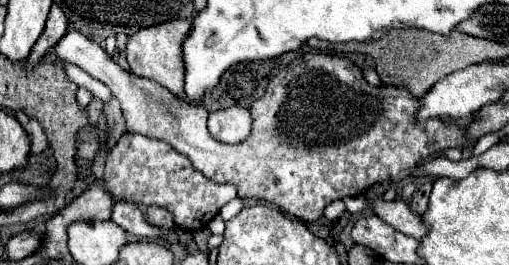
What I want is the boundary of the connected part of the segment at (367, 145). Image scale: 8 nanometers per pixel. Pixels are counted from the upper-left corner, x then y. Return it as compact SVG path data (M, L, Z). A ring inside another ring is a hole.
M71 29L57 41L53 53L67 63L79 65L91 77L105 83L111 93L121 101L123 117L127 121L127 131L141 133L151 139L159 139L175 147L175 151L183 153L191 159L193 167L201 171L215 183L231 183L237 187L237 195L241 199L255 199L267 201L277 205L279 209L299 217L305 223L315 223L323 219L323 211L329 203L343 199L343 197L357 197L363 195L373 183L385 179L403 179L407 177L409 169L417 167L421 161L435 157L435 153L445 151L447 147L463 147L475 145L473 141L465 139L465 133L455 127L447 125L439 119L425 121L423 125L413 123L415 109L419 107L419 99L409 95L403 87L373 87L367 85L363 79L361 69L357 67L357 91L355 91L355 63L345 57L321 55L321 53L307 53L297 59L295 65L285 67L277 77L273 77L267 85L265 95L251 105L253 127L247 141L239 145L229 145L215 141L207 129L207 109L195 107L189 103L179 101L173 93L165 87L159 87L151 79L141 79L125 69L121 69L111 55L95 41L87 39L81 31Z

